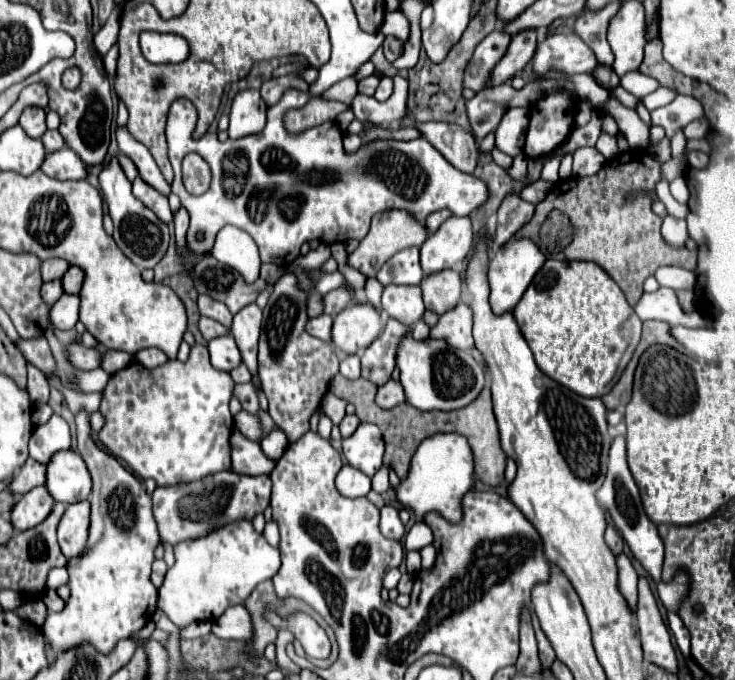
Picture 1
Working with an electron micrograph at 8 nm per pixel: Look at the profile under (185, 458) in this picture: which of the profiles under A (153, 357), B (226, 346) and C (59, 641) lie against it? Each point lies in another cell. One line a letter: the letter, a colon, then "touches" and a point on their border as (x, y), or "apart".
A: touches (150, 368)
B: touches (213, 364)
C: touches (119, 459)

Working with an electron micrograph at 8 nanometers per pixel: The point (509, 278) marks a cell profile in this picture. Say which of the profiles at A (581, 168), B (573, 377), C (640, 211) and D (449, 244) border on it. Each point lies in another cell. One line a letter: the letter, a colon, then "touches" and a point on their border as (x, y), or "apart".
A: apart
B: touches (528, 285)
C: touches (531, 241)
D: apart

